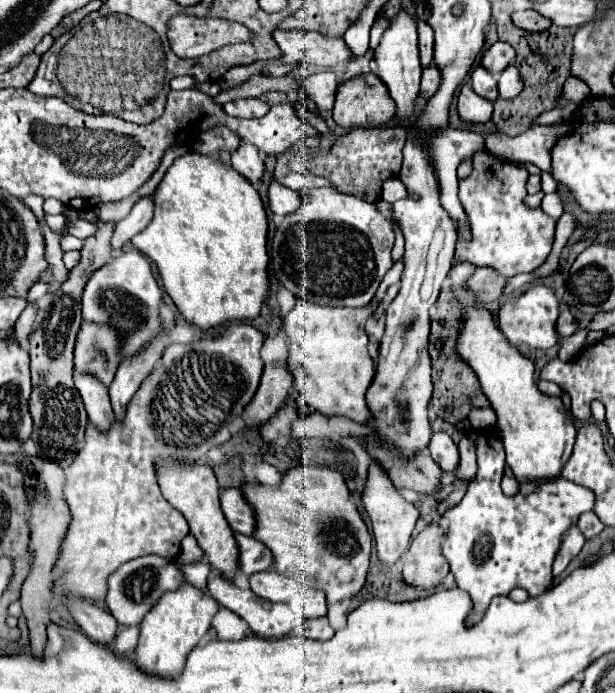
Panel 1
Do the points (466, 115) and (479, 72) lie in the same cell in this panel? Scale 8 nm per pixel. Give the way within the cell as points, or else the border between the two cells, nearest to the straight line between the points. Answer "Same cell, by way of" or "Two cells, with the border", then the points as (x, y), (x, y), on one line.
Two cells, with the border (467, 82), (469, 86), (471, 86), (471, 88), (478, 95), (480, 95), (480, 97), (483, 97), (484, 99), (493, 102)

